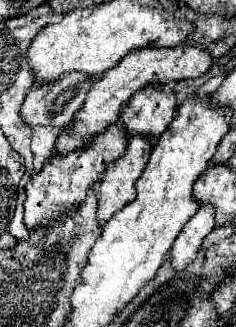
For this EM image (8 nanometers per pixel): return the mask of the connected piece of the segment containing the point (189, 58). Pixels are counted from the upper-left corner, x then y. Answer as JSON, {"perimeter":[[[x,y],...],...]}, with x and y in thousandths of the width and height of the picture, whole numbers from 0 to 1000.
{"perimeter":[[[746,138],[746,144],[610,144],[534,168],[500,199],[458,211],[381,272],[381,291],[356,327],[331,339],[305,388],[263,394],[237,425],[229,468],[288,468],[322,450],[356,450],[390,431],[407,407],[432,407],[466,376],[500,370],[517,327],[551,309],[551,291],[636,254],[746,254],[763,242],[831,242],[898,205],[898,168],[814,138]]]}

